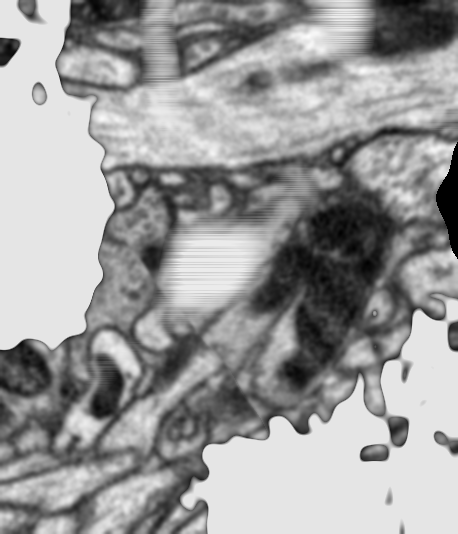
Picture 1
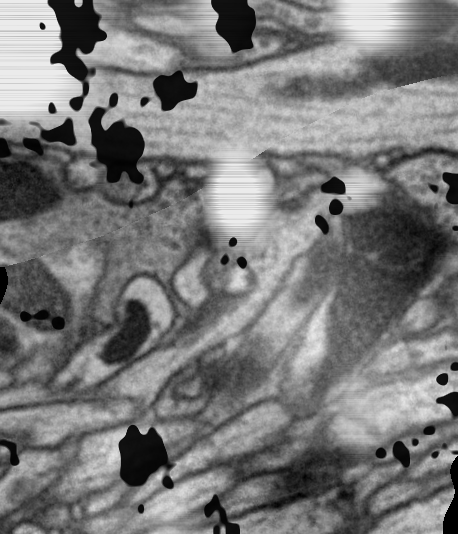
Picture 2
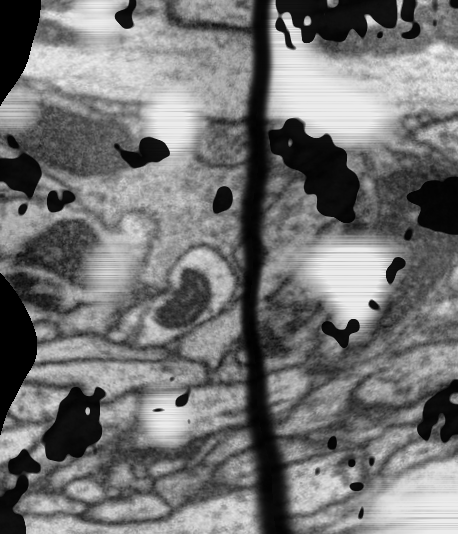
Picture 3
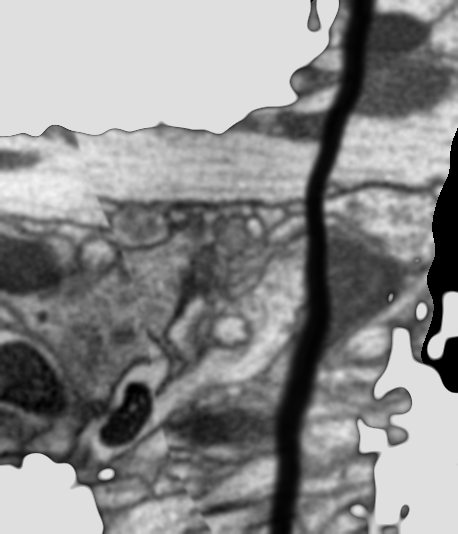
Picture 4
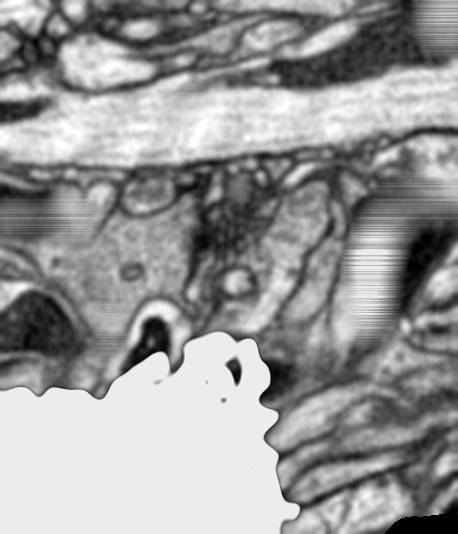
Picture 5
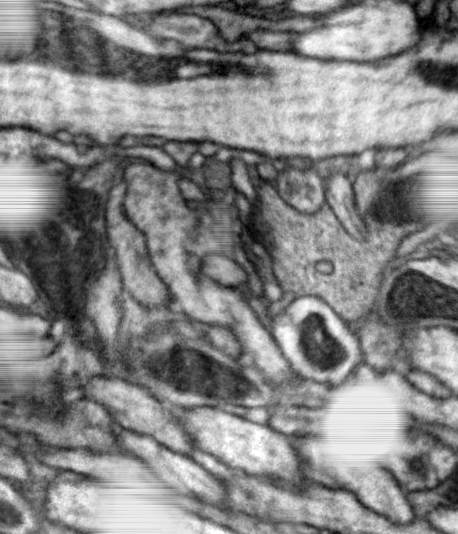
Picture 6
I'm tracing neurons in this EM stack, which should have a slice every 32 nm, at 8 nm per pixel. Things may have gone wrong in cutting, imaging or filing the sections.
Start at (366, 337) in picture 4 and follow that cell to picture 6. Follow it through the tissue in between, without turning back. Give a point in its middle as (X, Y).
(9, 285)

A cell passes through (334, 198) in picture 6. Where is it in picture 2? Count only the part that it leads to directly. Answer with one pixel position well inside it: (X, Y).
(85, 173)

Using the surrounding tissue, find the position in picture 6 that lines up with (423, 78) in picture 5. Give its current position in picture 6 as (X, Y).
(18, 74)

